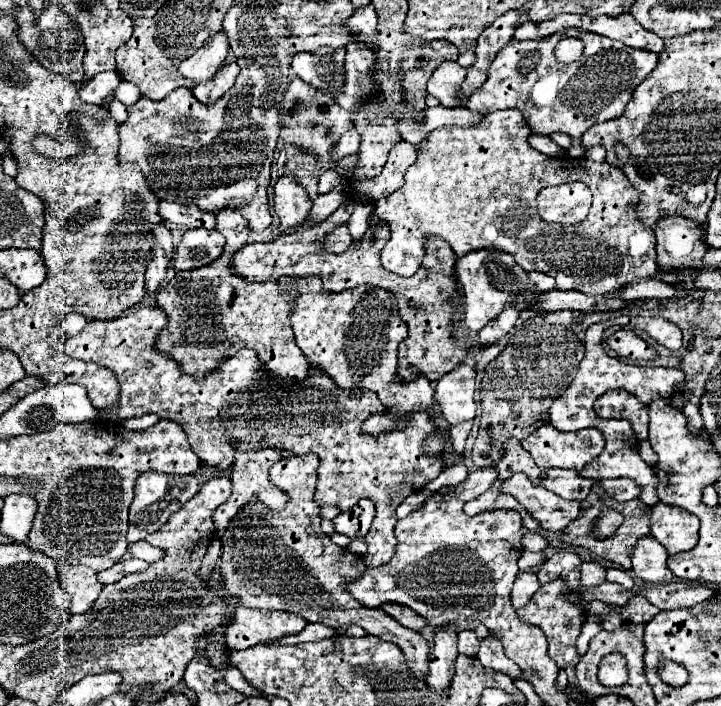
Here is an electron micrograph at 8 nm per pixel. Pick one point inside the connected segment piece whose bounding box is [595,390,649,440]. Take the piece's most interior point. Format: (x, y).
(616, 403)

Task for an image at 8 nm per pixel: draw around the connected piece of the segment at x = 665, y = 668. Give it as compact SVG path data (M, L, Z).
M671 660L659 664L659 674L667 684L671 684L671 680L687 680L687 670L681 664L675 664Z

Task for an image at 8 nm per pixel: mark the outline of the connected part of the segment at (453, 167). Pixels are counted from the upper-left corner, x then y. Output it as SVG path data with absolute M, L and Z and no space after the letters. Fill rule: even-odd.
M517 110L489 112L471 128L443 126L429 132L419 144L417 162L405 172L403 188L375 204L377 216L387 220L391 228L391 240L381 252L383 268L399 276L413 276L425 256L425 242L431 236L439 236L447 240L457 256L465 256L481 248L501 250L511 254L525 272L539 270L553 276L559 290L579 290L587 296L611 296L633 280L655 278L659 270L655 234L651 228L635 220L633 208L639 202L639 194L631 188L625 174L607 162L597 164L587 158L549 158L529 146L529 134L531 130ZM575 180L585 182L593 192L591 214L587 220L575 226L543 222L537 214L537 192L545 186Z

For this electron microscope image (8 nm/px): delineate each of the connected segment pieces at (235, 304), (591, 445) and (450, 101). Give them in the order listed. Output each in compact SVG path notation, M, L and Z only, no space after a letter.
M225 208L215 218L217 230L227 240L225 250L219 260L209 266L179 272L167 286L159 288L157 306L167 312L167 328L155 338L155 350L173 356L187 376L205 378L225 360L225 356L233 356L241 348L251 348L257 352L261 366L269 372L287 376L291 382L305 380L309 362L303 356L303 350L295 344L289 324L298 290L281 290L273 282L251 284L249 280L243 280L243 276L235 276L229 260L247 242L247 220L235 208Z
M543 424L529 438L521 440L521 446L533 456L537 466L559 466L579 472L585 464L589 464L595 456L601 454L605 447L605 439L595 428L585 428L577 432L559 432L551 424Z
M445 60L443 64L439 64L439 68L435 68L431 80L427 82L427 92L439 98L443 106L453 108L459 104L457 88L463 78L465 78L465 68L459 66L457 62Z

